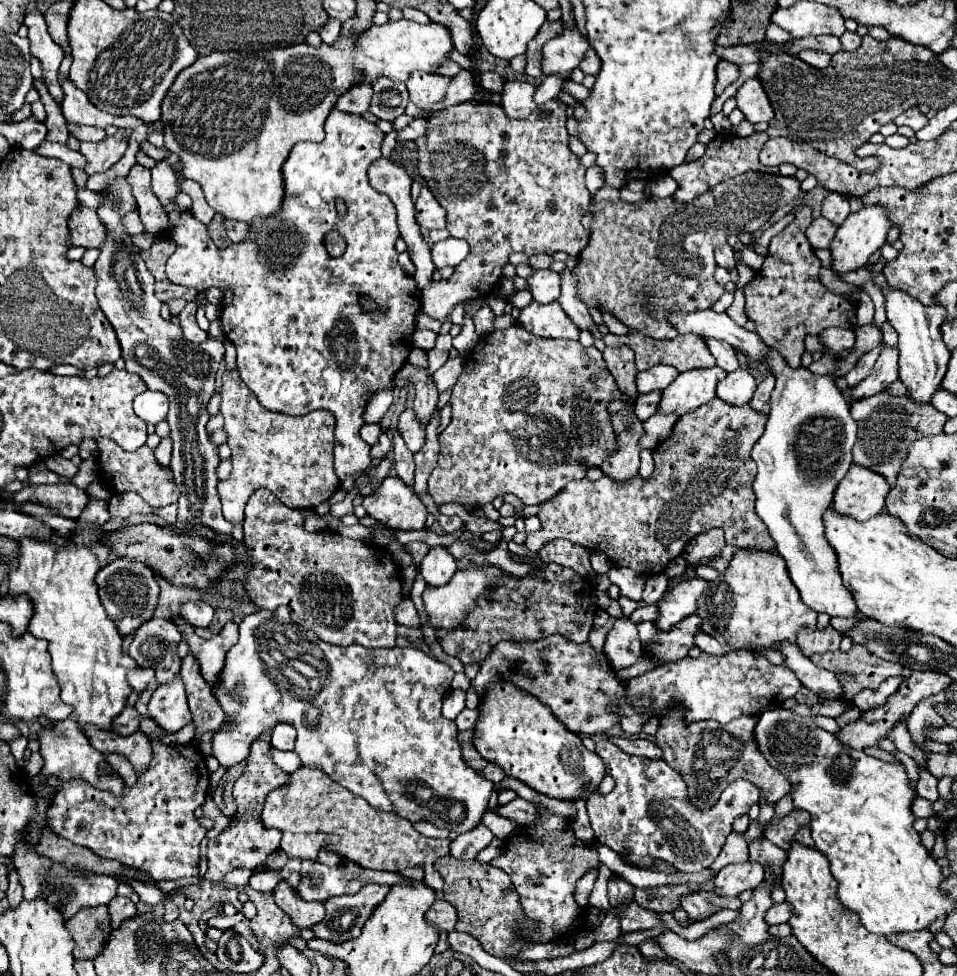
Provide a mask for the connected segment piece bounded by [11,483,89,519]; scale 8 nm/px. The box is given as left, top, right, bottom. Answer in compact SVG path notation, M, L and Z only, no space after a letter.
M73 483L37 485L37 487L27 485L11 497L13 497L15 505L21 505L25 501L35 501L35 503L41 503L45 507L57 509L63 517L69 517L69 519L77 519L89 501L87 493L79 487L75 487Z

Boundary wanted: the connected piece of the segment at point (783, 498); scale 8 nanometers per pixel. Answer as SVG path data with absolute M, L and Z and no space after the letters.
M705 309L699 313L667 313L665 319L683 335L693 333L727 341L731 347L747 351L759 363L763 363L765 357L765 365L775 371L777 383L771 393L769 419L751 453L759 469L753 481L757 497L755 513L763 519L777 543L777 551L787 563L789 577L799 589L803 603L819 613L855 617L855 599L841 581L837 553L833 553L827 543L823 525L823 513L831 507L833 493L853 463L851 449L857 439L857 425L833 377L815 375L805 367L791 369L777 351L771 351L761 341L757 333L739 327L727 313Z

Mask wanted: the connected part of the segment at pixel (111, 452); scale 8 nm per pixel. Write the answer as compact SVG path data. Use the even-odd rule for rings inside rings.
M95 439L97 441L97 449L99 449L99 469L97 475L99 479L115 493L125 493L125 491L133 491L139 493L143 497L143 501L147 501L151 507L165 507L171 505L179 499L179 489L173 481L173 473L169 467L161 467L153 455L153 449L149 449L147 445L139 447L133 453L123 451L115 441L111 439Z

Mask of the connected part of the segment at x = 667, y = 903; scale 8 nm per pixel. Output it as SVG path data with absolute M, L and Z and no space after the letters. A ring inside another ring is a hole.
M709 881L705 887L699 885L677 885L677 887L647 887L647 889L635 889L635 901L643 905L645 909L651 909L655 913L673 913L679 905L679 897L683 893L693 891L713 891L713 881Z

